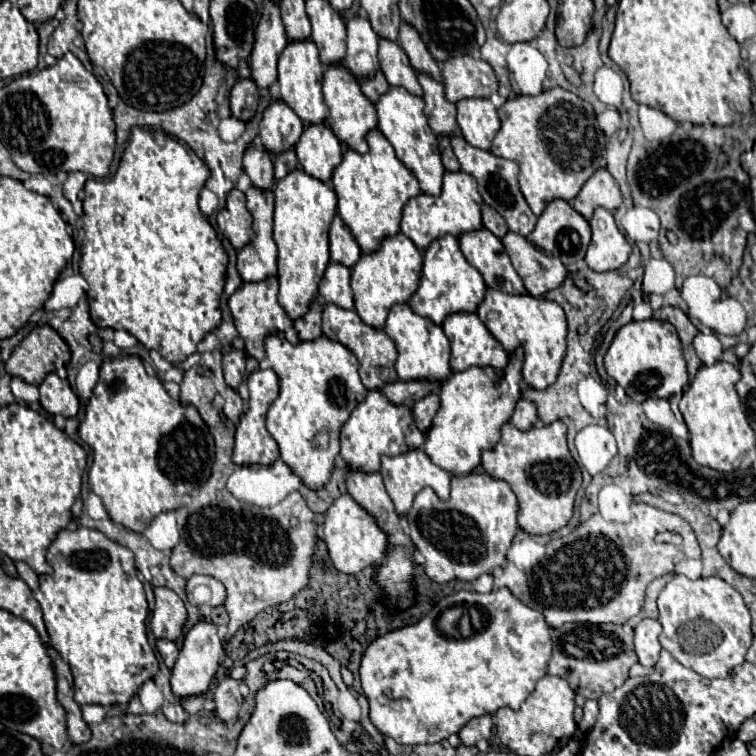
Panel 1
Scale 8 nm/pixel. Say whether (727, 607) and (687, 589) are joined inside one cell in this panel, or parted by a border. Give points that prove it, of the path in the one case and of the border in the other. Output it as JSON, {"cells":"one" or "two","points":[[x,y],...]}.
{"cells":"one","points":[[720,615]]}

